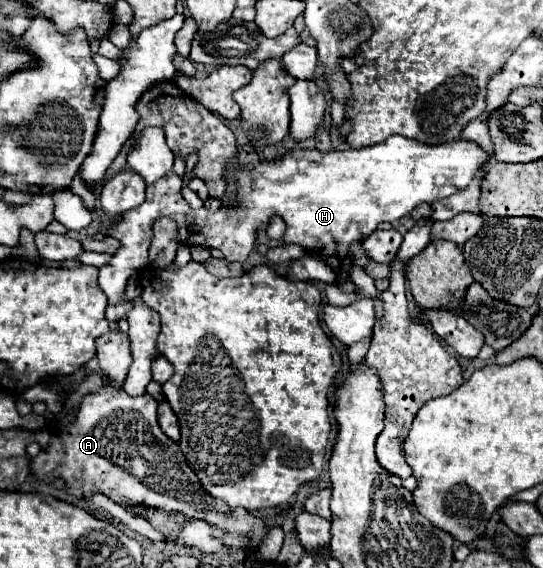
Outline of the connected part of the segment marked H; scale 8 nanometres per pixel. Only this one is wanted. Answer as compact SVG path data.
M392 135L386 141L362 149L344 149L344 151L318 151L318 149L290 149L286 155L274 159L274 161L260 161L256 165L242 165L240 171L234 177L236 183L236 199L242 201L238 207L244 207L244 215L240 217L226 217L226 215L212 215L208 209L198 209L194 211L184 197L180 195L182 189L182 177L170 171L166 177L160 181L148 185L148 195L146 201L136 207L128 209L126 213L116 219L106 235L114 237L120 241L118 253L112 257L108 263L108 269L100 269L100 289L108 295L108 303L124 303L124 289L128 283L128 275L134 275L142 271L144 259L148 259L148 249L152 243L152 225L160 217L170 217L176 223L178 229L178 243L190 245L190 247L206 247L206 249L218 249L224 253L226 261L240 261L244 263L248 253L254 247L256 233L260 229L266 229L270 219L274 215L282 217L286 223L286 233L282 237L282 243L296 243L304 251L314 251L320 253L324 251L324 263L332 267L338 279L348 281L350 279L350 267L352 267L352 255L350 255L350 245L354 241L364 241L382 221L396 221L420 205L420 203L430 203L430 201L440 201L444 197L450 197L458 189L464 189L472 179L478 169L488 163L490 159L486 153L482 153L476 145L470 145L470 141L454 141L454 143L442 143L442 145L422 145L418 141L410 141L402 135Z

